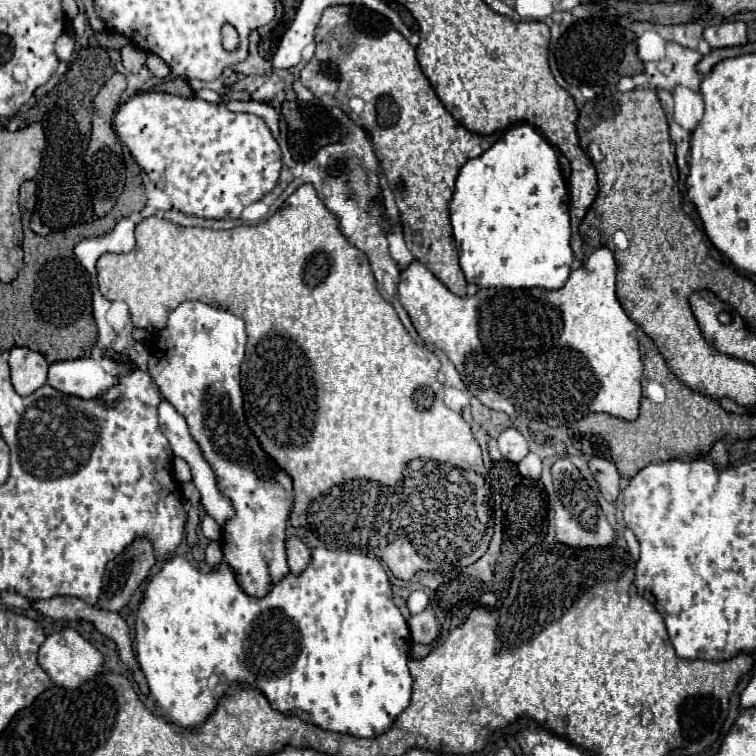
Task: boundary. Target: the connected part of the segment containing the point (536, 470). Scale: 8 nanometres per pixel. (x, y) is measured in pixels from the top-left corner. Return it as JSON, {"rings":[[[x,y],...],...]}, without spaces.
{"rings":[[[527,453],[527,457],[523,457],[517,463],[517,469],[523,477],[531,477],[531,479],[539,479],[541,475],[541,459],[535,453]]]}

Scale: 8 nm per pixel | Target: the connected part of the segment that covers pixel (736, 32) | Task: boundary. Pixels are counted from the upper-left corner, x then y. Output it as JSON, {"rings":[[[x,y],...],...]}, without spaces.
{"rings":[[[725,21],[703,31],[703,39],[713,47],[735,47],[747,43],[747,27],[741,21]]]}

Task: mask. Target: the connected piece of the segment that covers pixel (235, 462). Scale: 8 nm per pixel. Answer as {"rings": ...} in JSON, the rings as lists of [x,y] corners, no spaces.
{"rings":[[[185,301],[181,303],[175,311],[171,311],[169,315],[169,321],[165,325],[165,329],[153,333],[145,345],[149,349],[149,361],[147,361],[147,367],[149,367],[149,375],[151,379],[155,381],[155,385],[159,387],[161,395],[185,417],[187,425],[189,425],[189,431],[193,435],[193,439],[197,441],[197,445],[201,447],[201,453],[203,457],[207,459],[207,463],[211,465],[213,473],[215,473],[215,479],[217,479],[217,489],[231,501],[233,505],[233,511],[235,515],[231,519],[225,521],[223,525],[223,537],[221,537],[221,547],[223,547],[223,559],[225,563],[229,563],[233,567],[233,571],[237,573],[237,579],[243,587],[243,591],[247,595],[253,595],[253,597],[263,597],[267,595],[267,591],[271,591],[273,583],[277,583],[279,579],[283,579],[283,575],[287,575],[289,567],[287,567],[287,557],[285,557],[285,527],[287,527],[287,519],[289,519],[289,513],[291,513],[291,503],[293,503],[293,479],[263,451],[259,439],[255,437],[255,433],[251,431],[251,427],[247,425],[247,419],[245,419],[245,411],[243,411],[243,391],[241,391],[241,361],[243,361],[243,353],[245,353],[245,341],[247,341],[247,335],[245,335],[245,323],[243,319],[239,319],[237,315],[229,313],[227,309],[221,309],[221,307],[211,307],[203,301]]]}

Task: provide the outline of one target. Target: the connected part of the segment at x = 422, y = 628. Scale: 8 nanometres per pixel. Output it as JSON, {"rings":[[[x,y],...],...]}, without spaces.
{"rings":[[[430,609],[411,616],[409,619],[411,639],[417,643],[433,643],[439,635],[439,621]]]}

